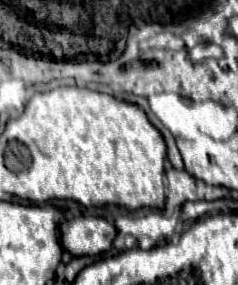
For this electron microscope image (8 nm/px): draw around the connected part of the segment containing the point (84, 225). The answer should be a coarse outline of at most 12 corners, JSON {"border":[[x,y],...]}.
{"border":[[100,216],[66,218],[64,250],[98,256],[112,250],[116,226]]}

